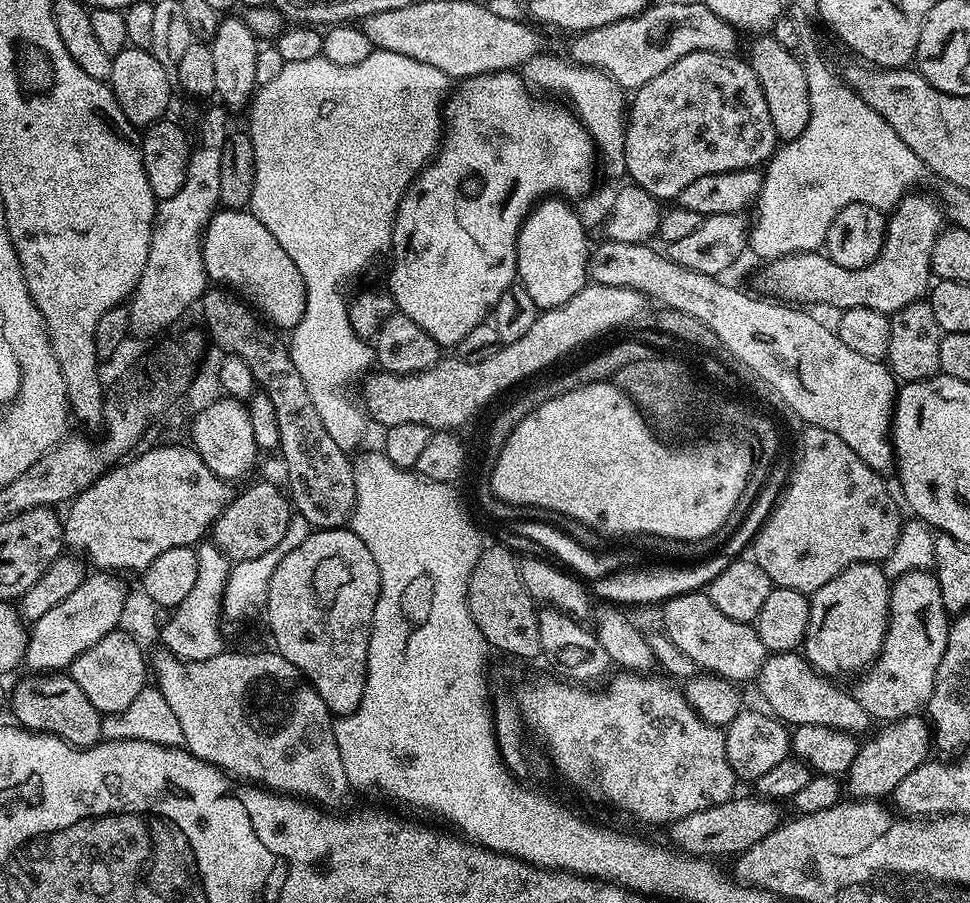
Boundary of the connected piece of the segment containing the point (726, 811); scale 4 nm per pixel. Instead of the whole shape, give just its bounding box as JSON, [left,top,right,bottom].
[667,795,782,858]

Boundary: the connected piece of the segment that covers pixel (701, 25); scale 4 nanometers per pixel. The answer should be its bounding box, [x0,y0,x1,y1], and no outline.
[567,2,741,90]

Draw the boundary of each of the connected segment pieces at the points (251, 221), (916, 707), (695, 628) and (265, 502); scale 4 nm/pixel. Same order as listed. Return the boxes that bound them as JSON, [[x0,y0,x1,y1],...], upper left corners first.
[[202,207,306,330],[854,571,949,722],[662,590,770,682],[210,484,294,562]]

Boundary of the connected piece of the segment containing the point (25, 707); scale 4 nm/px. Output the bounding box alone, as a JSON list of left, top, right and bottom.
[12,671,102,748]

